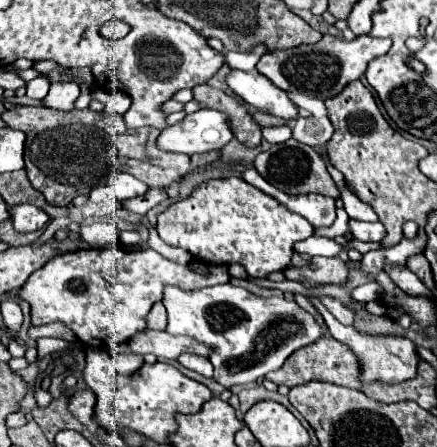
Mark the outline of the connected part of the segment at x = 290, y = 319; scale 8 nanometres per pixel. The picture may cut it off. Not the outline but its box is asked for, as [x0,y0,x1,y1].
[163,284,321,388]

